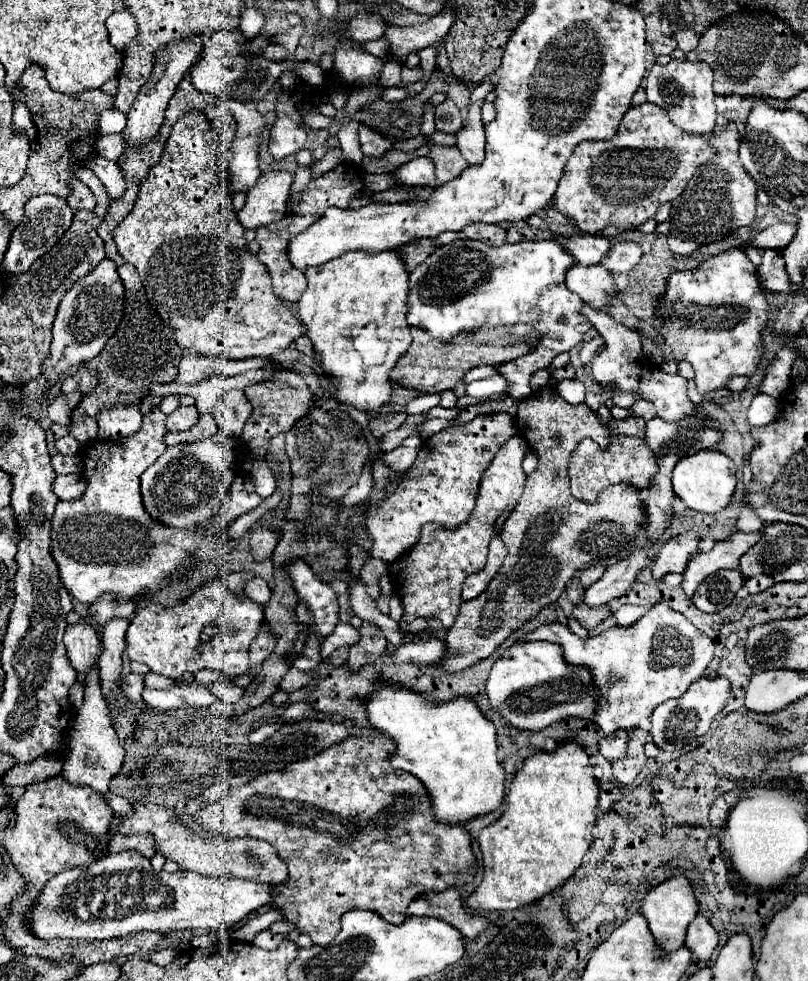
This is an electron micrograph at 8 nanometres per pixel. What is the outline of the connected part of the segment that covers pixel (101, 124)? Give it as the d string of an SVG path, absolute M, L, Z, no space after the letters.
M117 108L103 110L103 112L99 112L95 126L97 126L99 134L119 134L125 128L125 114L119 112Z

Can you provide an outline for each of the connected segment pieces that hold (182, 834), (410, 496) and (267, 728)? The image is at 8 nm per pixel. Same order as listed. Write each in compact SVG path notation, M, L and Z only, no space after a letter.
M133 804L135 812L123 816L123 828L121 834L131 836L131 834L147 834L151 832L155 836L155 846L157 852L163 852L167 860L177 862L183 870L193 870L199 872L203 876L225 876L225 878L243 878L243 880L255 880L255 882L263 882L263 884L283 884L287 880L287 866L283 864L283 860L279 860L277 852L263 840L223 840L219 836L199 836L193 834L189 828L185 828L179 820L175 820L173 810L163 808L163 806L155 806L155 804Z
M507 412L483 414L463 426L451 426L433 434L431 438L423 440L415 464L403 474L399 488L387 498L383 498L383 486L387 484L389 472L383 462L375 462L375 484L371 494L371 510L367 516L367 528L373 540L371 556L385 562L397 560L411 548L411 544L415 544L419 528L429 522L439 524L445 530L463 526L473 512L483 472L489 468L501 444L513 434L517 434L515 420Z
M263 724L254 732L248 735L248 741L251 744L262 744L264 740L270 738L280 730L282 724Z

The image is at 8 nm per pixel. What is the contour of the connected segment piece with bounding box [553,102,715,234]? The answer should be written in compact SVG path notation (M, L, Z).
M645 102L627 112L623 122L619 124L619 132L615 134L615 138L605 142L583 142L579 148L575 148L559 180L553 202L555 208L563 216L571 218L577 224L577 228L585 234L597 234L605 226L615 226L623 232L635 230L641 224L645 224L649 218L653 218L659 206L675 200L685 190L687 182L697 172L697 168L713 160L713 154L715 150L709 146L709 142L703 136L691 136L679 132L667 120L661 108L655 108L655 104Z

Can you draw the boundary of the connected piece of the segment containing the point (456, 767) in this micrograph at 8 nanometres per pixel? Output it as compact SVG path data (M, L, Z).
M375 678L371 682L371 688L371 694L361 700L367 720L371 722L375 732L395 742L395 752L389 756L389 762L395 768L411 772L419 780L423 780L431 794L437 820L447 824L459 824L467 822L469 818L493 812L501 804L505 790L505 768L497 760L497 728L481 712L471 696L455 696L449 702L437 702L421 692L391 684L383 678Z

